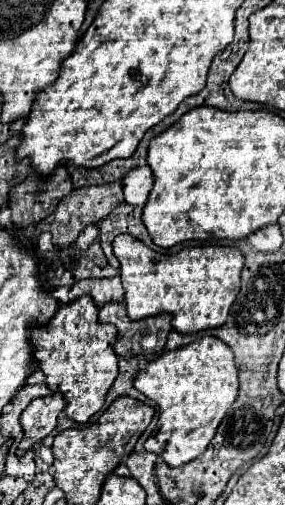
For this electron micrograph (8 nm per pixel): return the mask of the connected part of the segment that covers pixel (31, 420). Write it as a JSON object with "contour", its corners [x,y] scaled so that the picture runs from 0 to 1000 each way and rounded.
{"contour":[[[214,778],[116,790],[102,806],[74,818],[74,846],[88,865],[130,877],[151,873],[193,850],[200,826],[221,810],[228,810],[228,794]]]}

